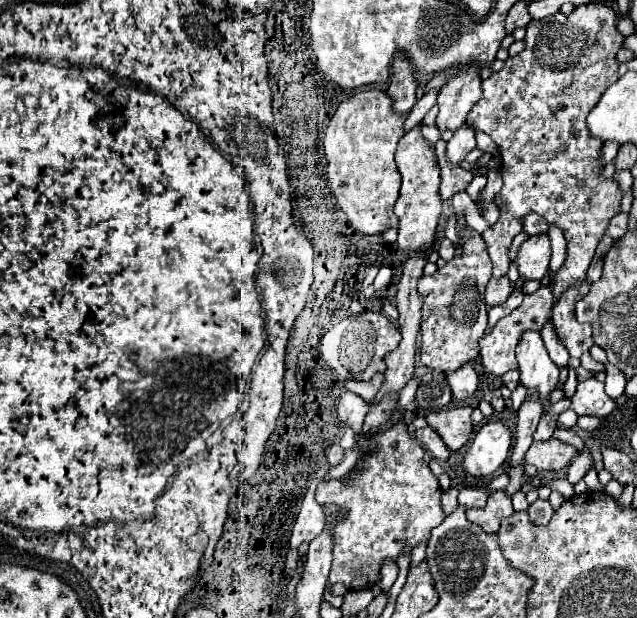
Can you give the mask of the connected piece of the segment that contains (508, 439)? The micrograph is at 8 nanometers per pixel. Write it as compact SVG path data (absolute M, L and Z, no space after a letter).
M487 422L467 446L463 458L465 472L473 476L491 476L507 460L513 444L513 434L505 422Z

